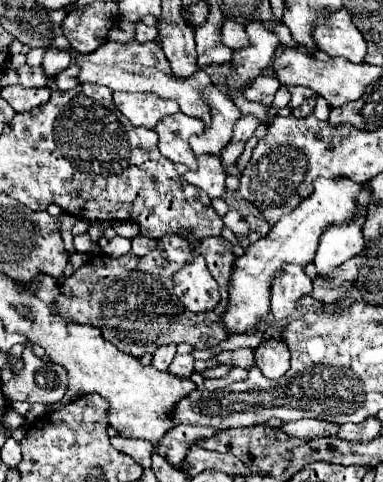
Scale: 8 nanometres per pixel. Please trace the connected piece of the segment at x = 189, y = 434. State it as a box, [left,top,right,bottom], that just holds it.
[154,424,216,466]

